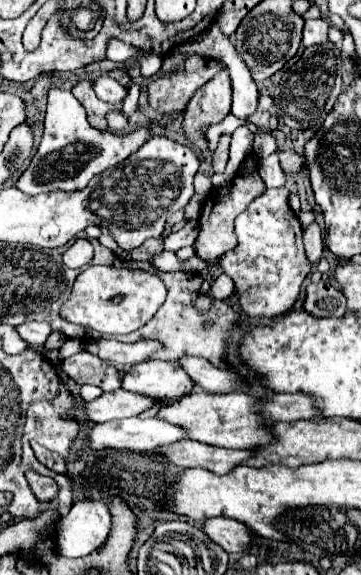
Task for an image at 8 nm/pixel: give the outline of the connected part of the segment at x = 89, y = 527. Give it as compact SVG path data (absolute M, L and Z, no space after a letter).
M95 500L77 502L57 524L57 550L65 558L83 558L97 550L111 532L111 514Z

